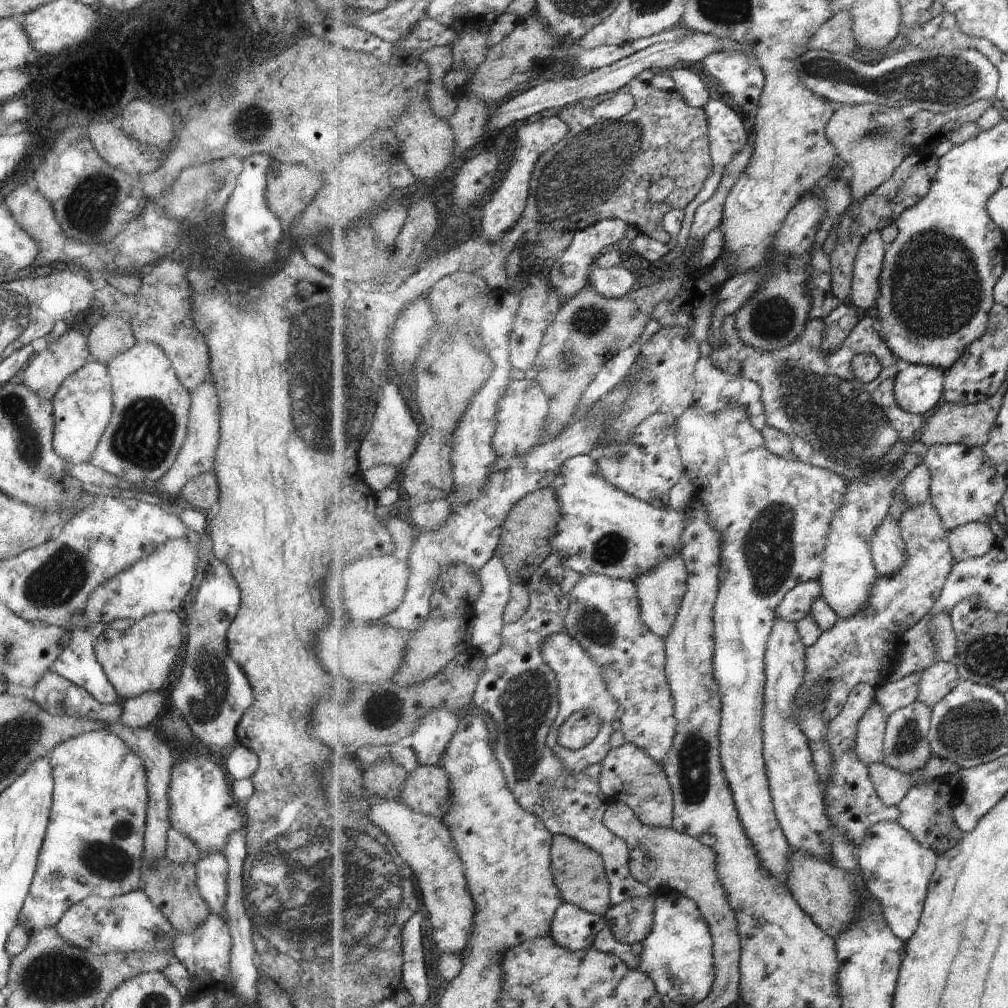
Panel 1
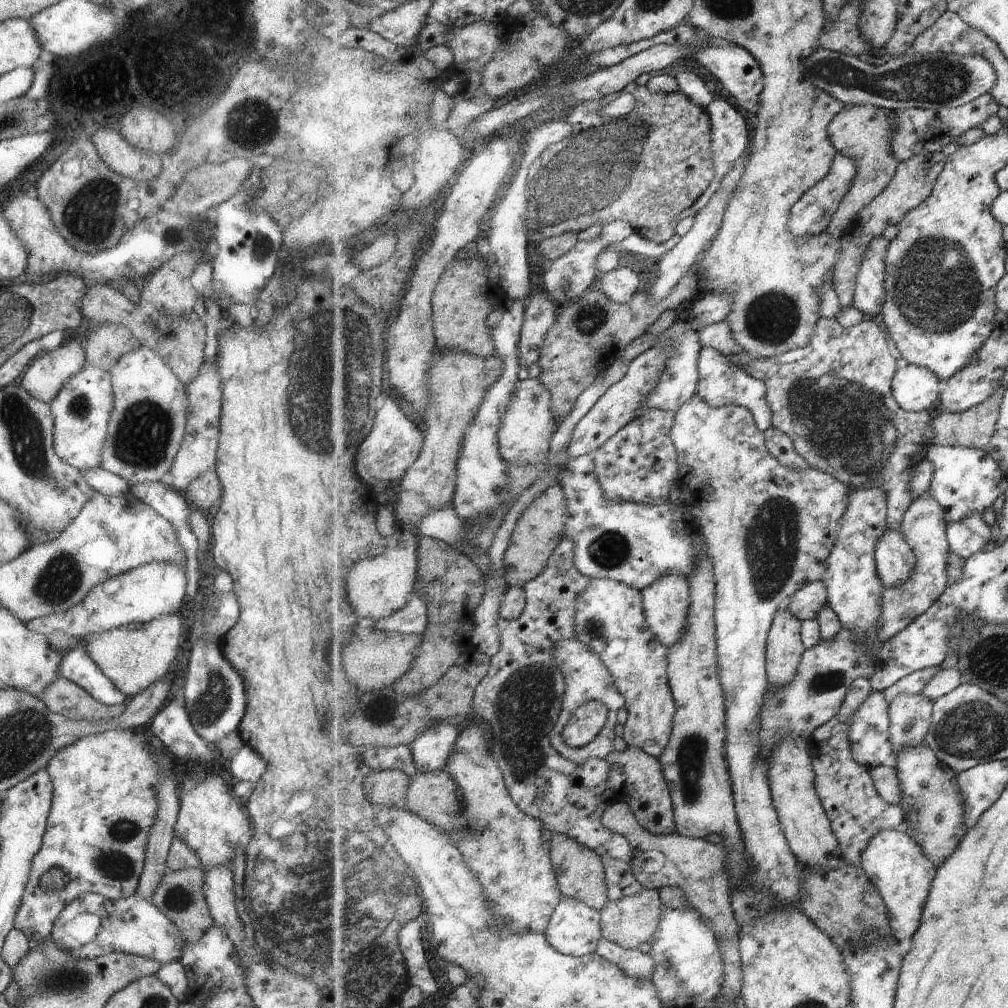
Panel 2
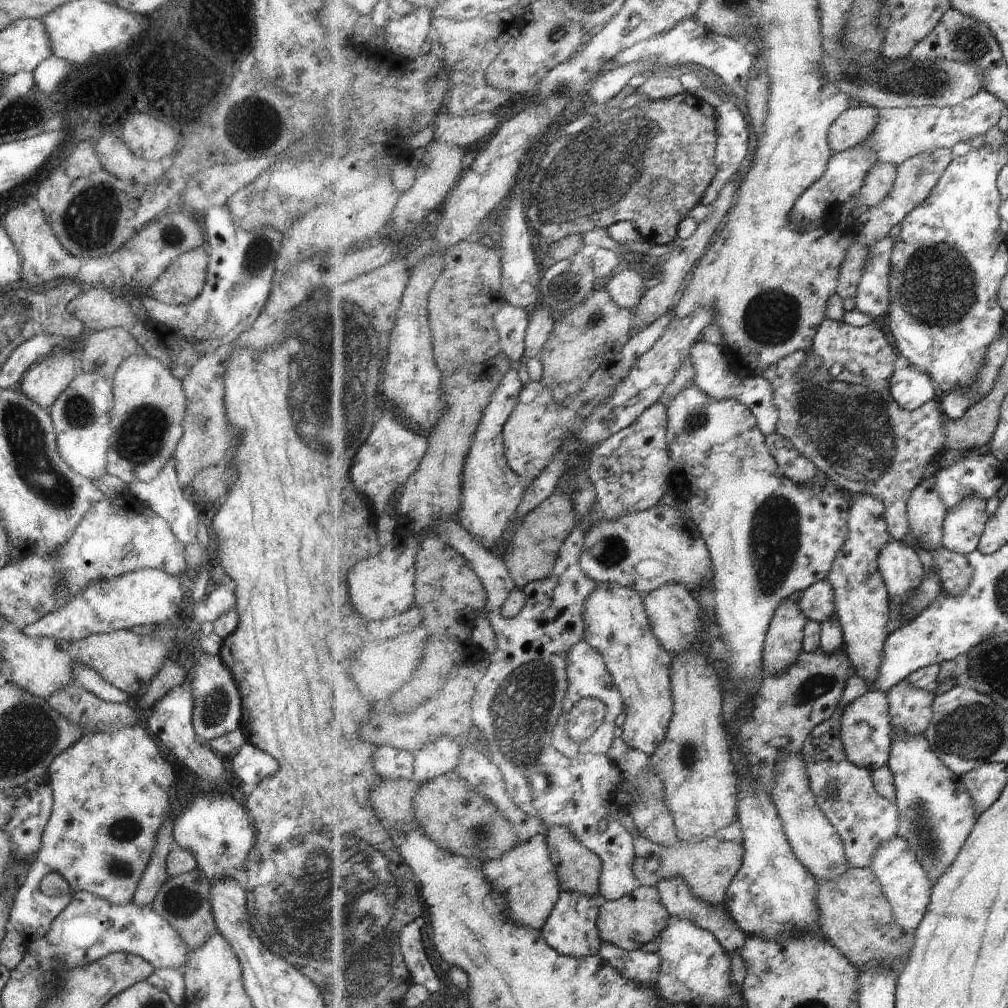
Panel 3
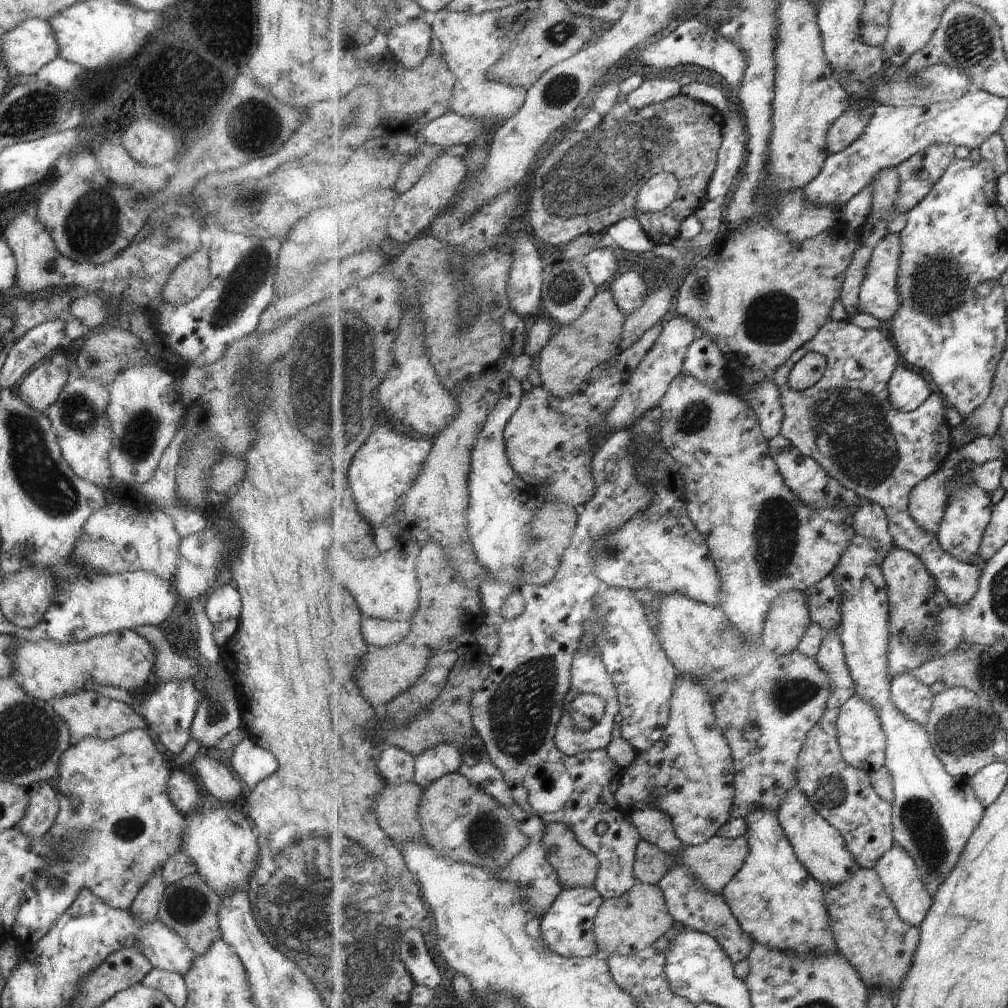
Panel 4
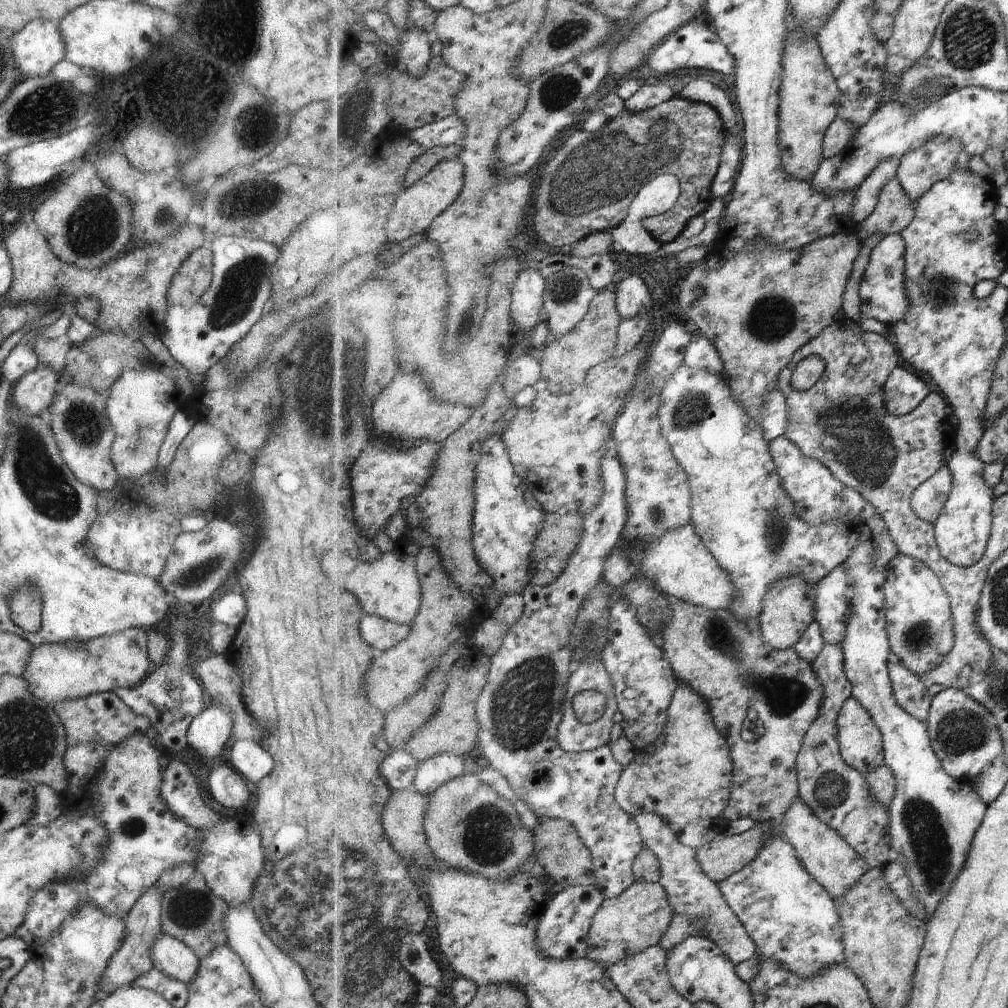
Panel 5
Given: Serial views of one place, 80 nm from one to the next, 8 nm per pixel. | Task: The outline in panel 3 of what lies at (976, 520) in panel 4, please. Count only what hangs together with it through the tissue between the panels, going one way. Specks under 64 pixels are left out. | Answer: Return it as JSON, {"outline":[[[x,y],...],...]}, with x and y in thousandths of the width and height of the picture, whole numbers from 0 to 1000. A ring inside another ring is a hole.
{"outline":[[[957,494],[949,504],[940,506],[937,519],[938,544],[956,552],[967,549],[980,516],[979,498],[975,494]]]}

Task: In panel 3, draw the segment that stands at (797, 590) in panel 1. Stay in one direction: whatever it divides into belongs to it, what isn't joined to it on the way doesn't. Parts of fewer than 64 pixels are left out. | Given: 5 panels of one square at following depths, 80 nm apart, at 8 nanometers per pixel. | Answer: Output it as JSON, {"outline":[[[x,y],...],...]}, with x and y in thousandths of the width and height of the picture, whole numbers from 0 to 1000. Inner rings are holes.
{"outline":[[[820,574],[803,581],[801,585],[792,590],[791,596],[802,616],[815,619],[818,615],[830,610],[827,585]]]}

